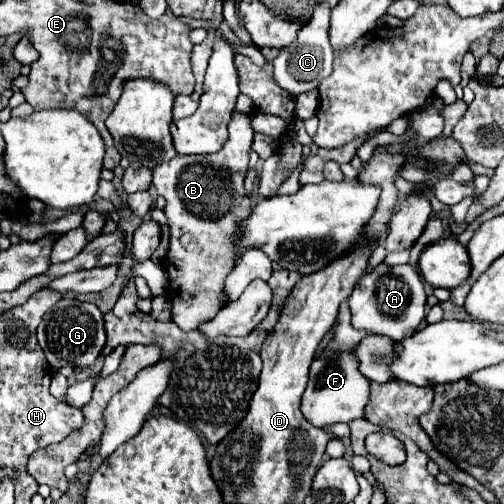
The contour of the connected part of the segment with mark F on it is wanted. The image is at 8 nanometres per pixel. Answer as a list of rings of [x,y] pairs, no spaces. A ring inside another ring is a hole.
[[[345,299],[339,307],[339,315],[337,315],[337,323],[335,323],[335,339],[327,345],[323,355],[313,361],[311,373],[309,373],[309,385],[303,393],[301,413],[307,417],[307,421],[311,425],[327,427],[327,425],[335,425],[335,423],[349,423],[353,419],[363,417],[363,409],[369,399],[369,379],[365,379],[359,373],[353,349],[355,349],[355,343],[359,343],[359,339],[363,339],[367,335],[371,335],[371,333],[355,331],[351,327],[349,303]]]

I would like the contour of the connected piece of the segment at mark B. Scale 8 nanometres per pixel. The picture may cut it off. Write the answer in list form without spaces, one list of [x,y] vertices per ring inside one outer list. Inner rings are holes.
[[[233,111],[233,117],[231,117],[231,121],[229,121],[229,139],[227,139],[227,143],[223,145],[221,151],[211,153],[211,155],[191,155],[191,157],[187,157],[187,155],[185,155],[185,157],[183,157],[183,155],[177,155],[177,157],[173,157],[171,161],[161,163],[161,165],[155,167],[155,171],[153,171],[153,185],[155,185],[157,193],[167,199],[167,205],[165,205],[163,211],[165,211],[165,217],[167,217],[167,221],[169,221],[169,251],[167,251],[165,261],[163,261],[163,267],[165,267],[165,271],[167,271],[167,275],[169,275],[167,299],[171,301],[171,307],[173,307],[173,309],[171,309],[171,321],[177,323],[183,331],[193,331],[193,329],[197,329],[199,323],[203,323],[203,319],[211,319],[211,315],[217,315],[217,311],[227,303],[227,297],[225,297],[225,277],[229,275],[231,267],[235,265],[235,245],[233,245],[233,243],[235,243],[235,237],[237,237],[239,231],[241,231],[239,223],[243,223],[243,221],[251,215],[251,199],[249,199],[247,193],[245,193],[243,179],[245,179],[245,173],[247,173],[247,163],[249,163],[249,151],[251,151],[253,135],[255,135],[255,131],[253,131],[253,127],[251,127],[249,115],[247,115],[247,113]]]

